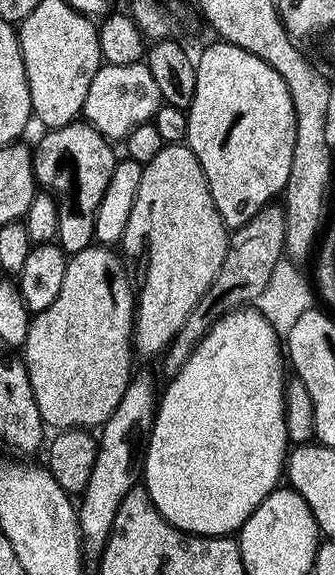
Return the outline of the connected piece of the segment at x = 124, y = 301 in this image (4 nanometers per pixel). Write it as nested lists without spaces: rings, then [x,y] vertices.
[[[89,246],[80,252],[71,253],[67,257],[64,279],[58,294],[51,304],[35,313],[31,317],[26,334],[26,342],[22,346],[22,359],[28,367],[28,376],[30,386],[33,387],[34,398],[36,399],[38,410],[41,412],[41,418],[49,429],[67,430],[67,429],[99,429],[108,420],[110,414],[122,402],[122,394],[126,394],[126,386],[134,375],[132,368],[132,356],[134,357],[134,321],[136,319],[136,300],[134,299],[134,284],[128,281],[128,276],[124,273],[124,264],[108,248],[96,248]]]

